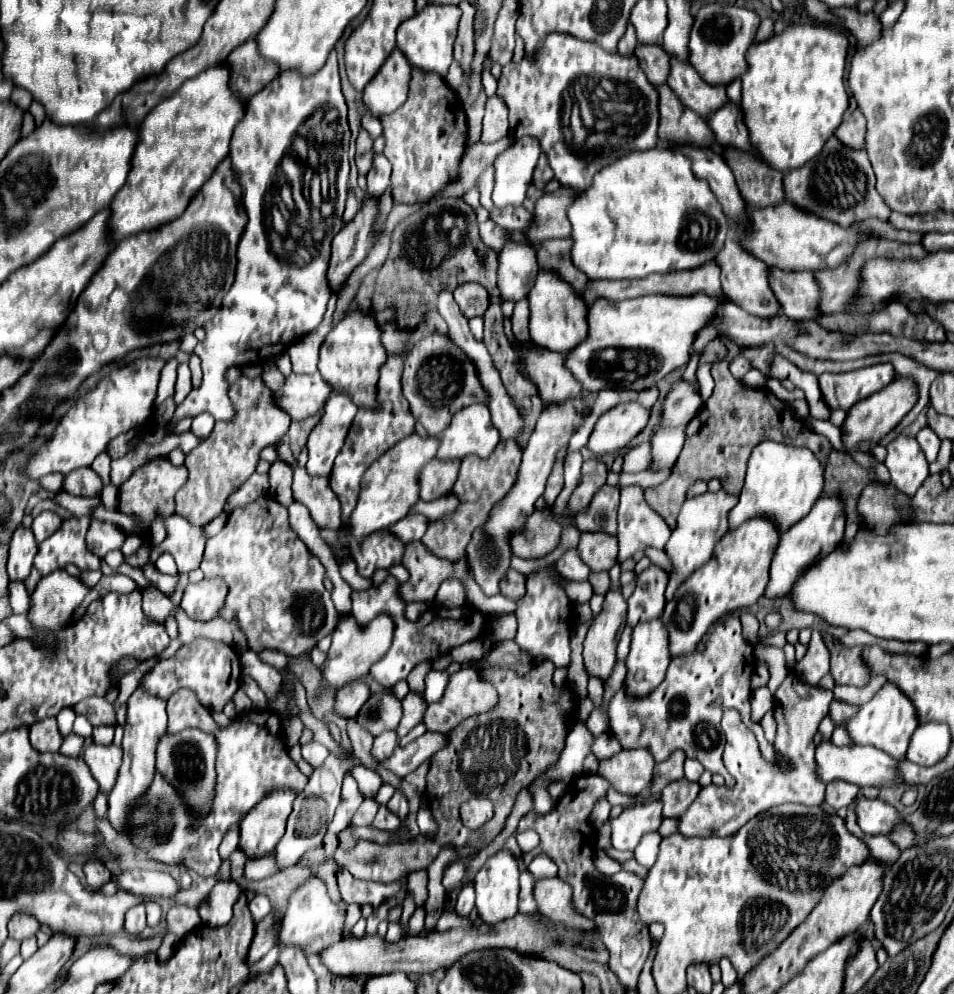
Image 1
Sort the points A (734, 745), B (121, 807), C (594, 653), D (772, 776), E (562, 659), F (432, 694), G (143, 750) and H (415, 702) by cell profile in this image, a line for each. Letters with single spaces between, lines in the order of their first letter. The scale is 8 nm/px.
A D
B G
C
E
F
H

